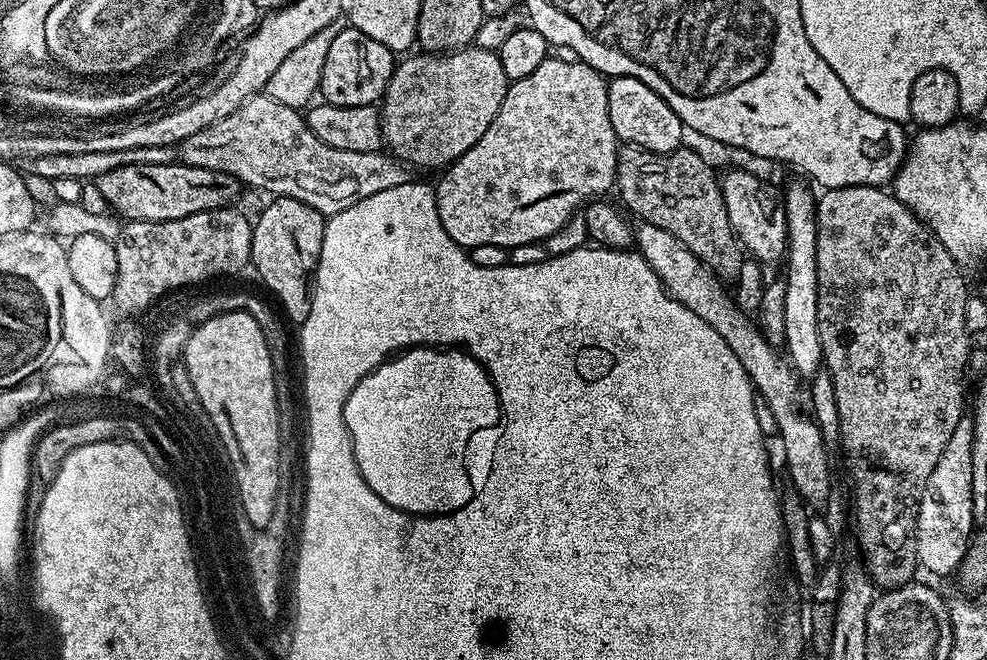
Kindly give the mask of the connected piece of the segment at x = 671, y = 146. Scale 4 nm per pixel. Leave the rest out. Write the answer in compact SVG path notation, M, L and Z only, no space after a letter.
M633 76L611 77L608 80L608 105L610 126L614 126L617 141L635 144L647 152L675 152L681 147L686 136L683 122L658 93L646 86L646 82L638 82Z

